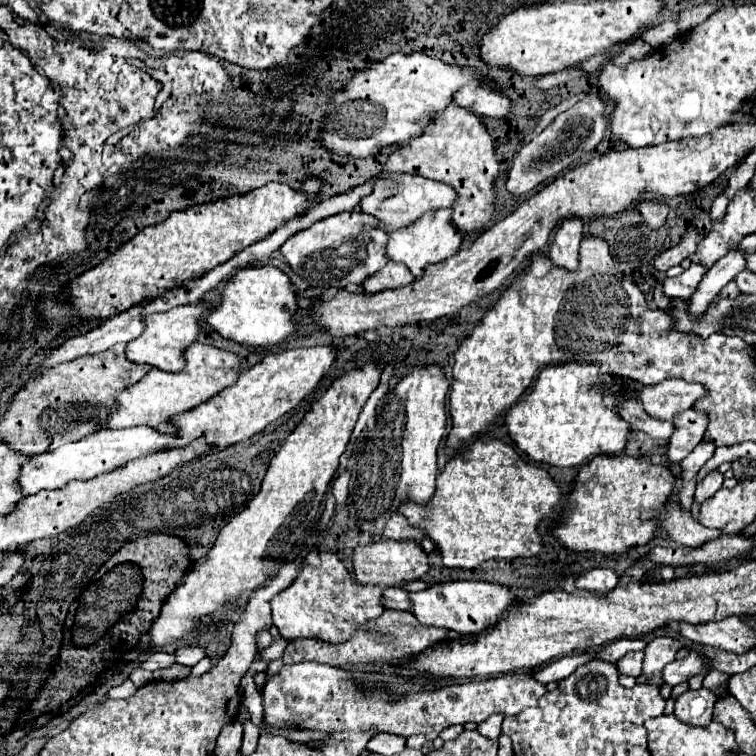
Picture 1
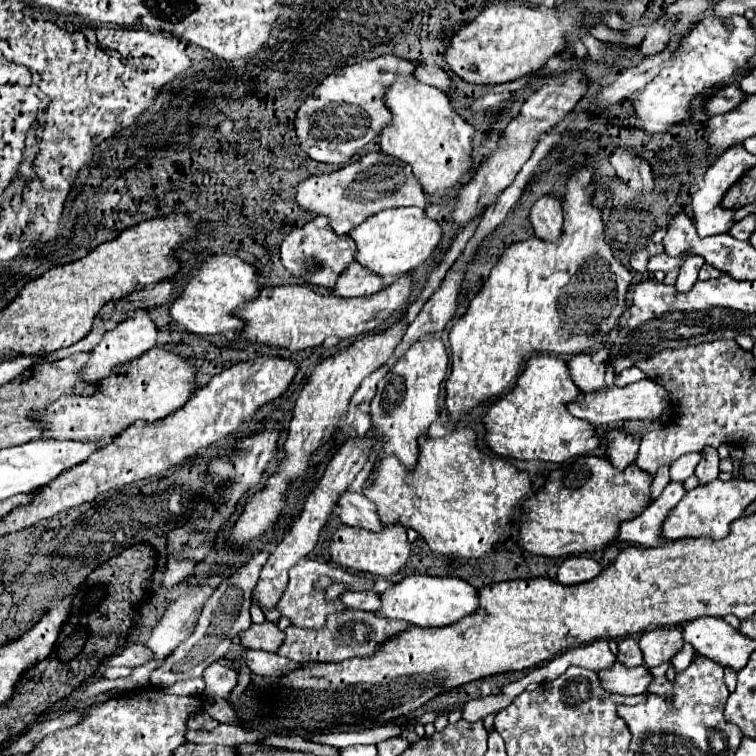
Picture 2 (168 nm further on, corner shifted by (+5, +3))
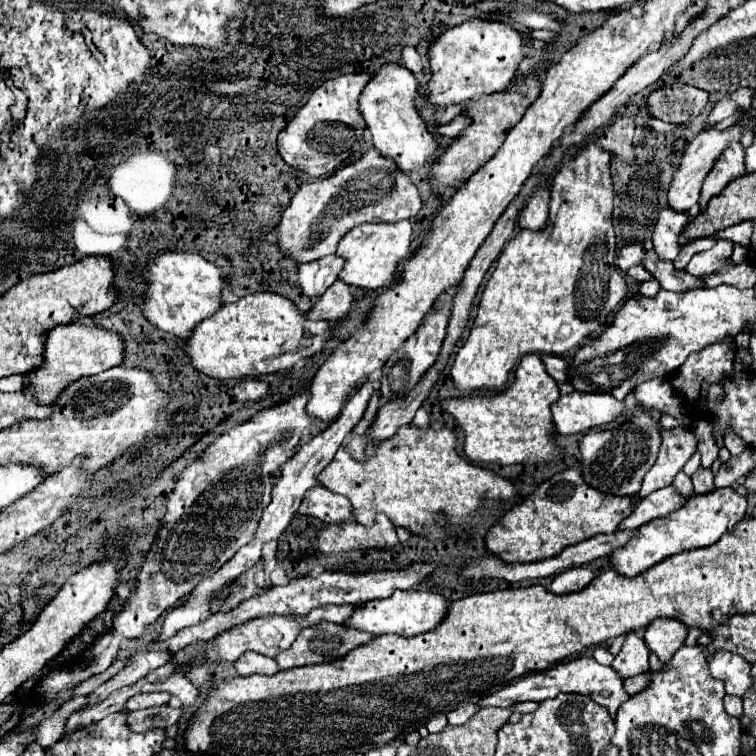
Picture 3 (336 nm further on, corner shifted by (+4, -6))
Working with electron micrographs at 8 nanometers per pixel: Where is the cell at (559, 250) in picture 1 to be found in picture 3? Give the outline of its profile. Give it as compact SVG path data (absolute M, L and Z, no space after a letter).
M541 189L533 193L533 197L527 201L525 209L519 213L519 225L521 229L529 231L541 231L549 223L549 189Z

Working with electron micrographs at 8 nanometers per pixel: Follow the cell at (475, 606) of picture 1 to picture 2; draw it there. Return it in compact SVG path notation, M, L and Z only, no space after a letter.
M408 576L402 582L390 586L380 594L382 606L374 612L376 616L386 616L394 620L404 620L412 626L448 626L460 618L476 612L478 592L468 582L460 578L436 578L436 576Z

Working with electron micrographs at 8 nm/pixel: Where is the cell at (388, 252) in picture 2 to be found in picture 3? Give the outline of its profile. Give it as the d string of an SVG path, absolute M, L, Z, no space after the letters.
M407 219L397 223L359 225L357 229L351 229L337 247L337 255L347 259L347 263L339 273L339 279L361 289L389 287L395 283L399 273L397 267L403 259L407 259L409 251L411 251L411 223Z

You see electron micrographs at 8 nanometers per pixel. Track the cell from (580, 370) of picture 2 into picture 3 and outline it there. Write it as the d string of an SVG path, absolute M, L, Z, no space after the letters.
M543 355L541 357L543 359L543 363L545 363L545 369L547 369L547 373L559 383L559 385L569 385L567 383L567 367L569 367L569 363L563 359L563 357L549 357L549 355Z

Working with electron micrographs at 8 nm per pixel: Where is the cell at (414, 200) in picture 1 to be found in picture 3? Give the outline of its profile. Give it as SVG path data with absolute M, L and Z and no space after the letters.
M369 149L357 161L337 169L333 175L299 187L277 225L277 243L285 253L293 255L295 261L315 261L335 253L341 237L353 227L411 219L421 207L421 195L409 175L401 173L393 161L381 157L377 149Z

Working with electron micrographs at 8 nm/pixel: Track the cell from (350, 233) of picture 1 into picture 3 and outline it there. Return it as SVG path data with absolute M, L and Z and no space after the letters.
M329 255L323 259L315 259L309 263L297 265L297 279L307 297L321 297L337 279L343 269L345 259L339 255Z

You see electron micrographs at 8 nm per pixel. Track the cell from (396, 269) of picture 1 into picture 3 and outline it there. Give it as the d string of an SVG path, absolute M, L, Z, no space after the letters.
M335 281L313 305L309 311L309 319L327 319L337 321L351 311L351 305L357 301L355 289L345 281Z

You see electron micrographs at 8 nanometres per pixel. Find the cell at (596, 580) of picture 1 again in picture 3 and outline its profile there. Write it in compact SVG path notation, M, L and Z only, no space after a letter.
M573 567L573 569L567 569L563 573L559 573L553 583L551 583L551 591L555 595L563 595L563 593L573 593L573 591L579 591L583 587L589 585L589 581L593 579L593 573L587 569L587 567Z

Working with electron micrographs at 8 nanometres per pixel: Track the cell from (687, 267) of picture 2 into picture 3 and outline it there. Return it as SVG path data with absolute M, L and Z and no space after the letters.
M719 239L713 249L693 255L693 259L689 261L685 271L695 275L695 277L707 277L713 271L717 271L717 265L721 265L721 261L725 261L725 257L731 257L731 251L733 251L731 241L721 241Z

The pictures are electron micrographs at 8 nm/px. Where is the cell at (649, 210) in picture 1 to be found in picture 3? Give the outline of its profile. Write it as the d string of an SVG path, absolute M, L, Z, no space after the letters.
M623 113L621 117L615 119L615 123L609 129L605 129L605 133L599 137L599 145L607 153L611 153L611 157L617 157L627 165L635 167L637 157L633 151L633 133L635 133L633 119L627 113Z

